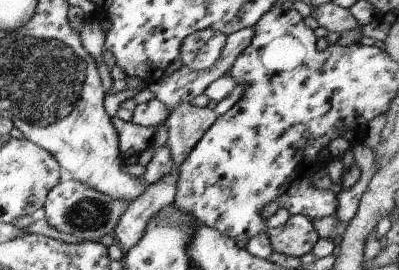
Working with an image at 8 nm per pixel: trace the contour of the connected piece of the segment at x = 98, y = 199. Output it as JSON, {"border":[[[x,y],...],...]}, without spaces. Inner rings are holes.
{"border":[[[72,178],[64,182],[59,181],[46,194],[42,207],[45,222],[53,230],[63,232],[63,234],[73,234],[82,241],[96,241],[105,234],[112,235],[112,230],[126,206],[121,199],[111,198],[87,186],[87,183]]]}

